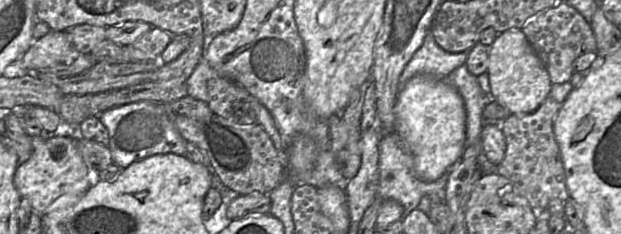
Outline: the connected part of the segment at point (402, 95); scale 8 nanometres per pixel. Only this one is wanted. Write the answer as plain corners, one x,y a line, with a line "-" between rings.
415,76
397,95
394,130
409,146
415,175
424,181
440,178
456,161
462,161
466,140
466,110
457,90
444,79

